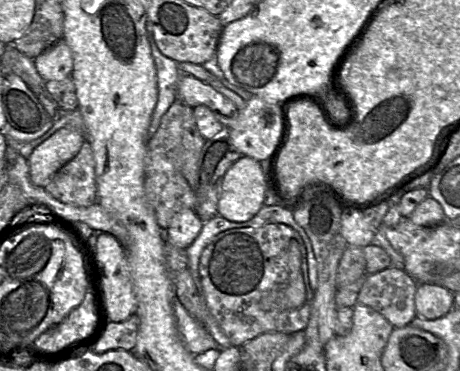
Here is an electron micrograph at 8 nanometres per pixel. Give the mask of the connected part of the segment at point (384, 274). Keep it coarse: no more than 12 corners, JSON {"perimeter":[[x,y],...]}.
{"perimeter":[[404,269],[365,277],[357,302],[394,327],[417,317],[417,285]]}

